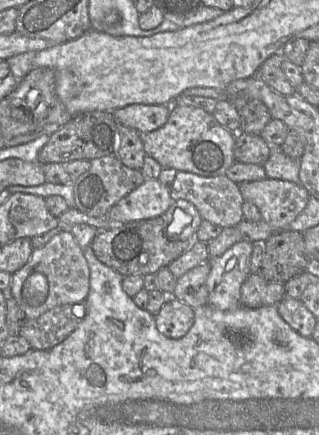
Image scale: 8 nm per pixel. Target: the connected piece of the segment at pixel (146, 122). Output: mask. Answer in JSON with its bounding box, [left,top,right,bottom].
[112,104,170,133]

